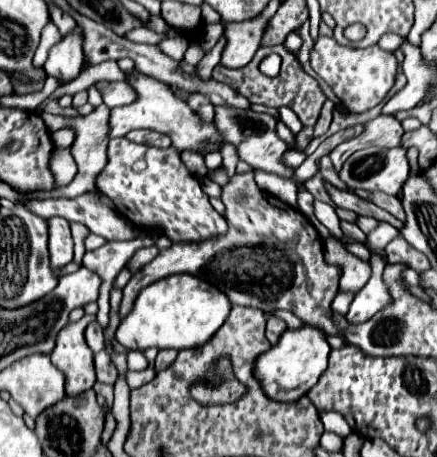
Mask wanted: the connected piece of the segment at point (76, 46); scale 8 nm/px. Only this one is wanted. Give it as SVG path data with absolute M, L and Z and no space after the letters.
M77 25L71 33L63 35L59 43L55 43L49 49L47 61L43 65L43 69L47 71L47 75L57 77L61 81L71 81L79 75L81 65L83 65L83 31Z

